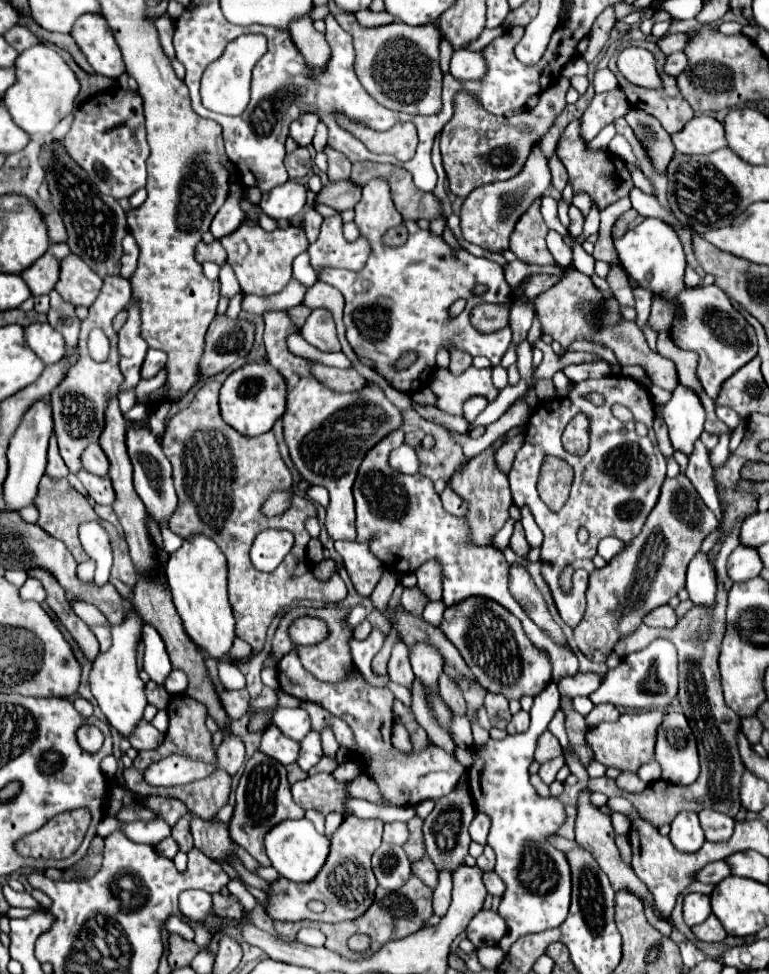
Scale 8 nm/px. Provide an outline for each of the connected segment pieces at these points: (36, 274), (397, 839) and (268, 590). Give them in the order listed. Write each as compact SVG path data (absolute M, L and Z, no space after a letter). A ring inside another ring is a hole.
M46 252L30 268L26 268L20 276L30 288L32 296L40 296L40 294L48 294L54 288L54 284L58 282L58 270L60 270L58 260Z
M390 822L390 824L384 824L384 836L382 840L388 842L388 844L398 844L402 846L408 838L408 828L404 822Z
M206 378L196 390L192 402L178 412L166 424L164 432L164 454L170 458L174 468L174 488L178 494L178 510L170 518L170 530L182 540L194 534L206 534L212 538L228 560L228 598L236 618L238 638L246 640L254 654L262 650L266 642L266 630L274 616L296 600L322 600L336 604L346 598L346 586L338 574L328 582L318 582L312 576L310 562L306 560L306 544L310 534L304 528L308 516L316 516L312 500L293 494L292 504L286 512L276 518L264 518L260 504L270 492L282 490L282 484L292 484L288 466L284 464L272 432L262 436L242 436L230 428L218 410L220 382ZM266 528L285 529L294 534L295 542L284 564L274 572L260 572L250 562L250 546Z

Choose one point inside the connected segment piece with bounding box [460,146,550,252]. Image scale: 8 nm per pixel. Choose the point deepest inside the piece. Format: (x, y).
(489, 214)

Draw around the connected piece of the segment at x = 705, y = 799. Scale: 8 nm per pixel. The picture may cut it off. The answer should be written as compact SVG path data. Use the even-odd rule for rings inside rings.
M718 586L718 598L716 598L716 610L706 612L698 606L686 612L684 618L672 628L664 630L664 634L658 634L658 628L648 628L642 624L634 634L628 634L626 638L618 640L614 646L614 652L624 658L632 652L638 652L648 646L648 642L654 640L654 636L664 636L672 640L678 648L678 658L680 658L680 706L684 710L684 716L688 718L688 724L694 732L694 738L698 742L698 754L700 754L700 776L696 782L690 786L670 786L664 780L656 780L648 784L648 788L640 794L630 794L618 790L616 782L608 776L602 778L590 778L588 780L588 790L590 792L600 792L608 798L612 796L622 796L630 800L630 804L636 808L638 816L652 826L660 828L664 824L670 824L674 816L682 810L692 810L700 812L702 808L712 808L722 814L728 814L734 818L734 814L740 810L740 780L742 780L742 760L738 756L738 746L736 746L736 730L740 728L740 718L726 706L724 696L722 696L722 686L720 686L720 674L718 674L718 652L720 652L720 642L724 636L724 624L726 624L726 592L722 586Z

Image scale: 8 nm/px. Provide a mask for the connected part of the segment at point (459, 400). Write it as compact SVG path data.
M474 366L458 376L450 374L450 368L436 368L428 386L438 398L436 406L454 416L462 416L462 406L472 396L484 396L492 402L500 394L500 390L492 384L490 368L478 370Z

